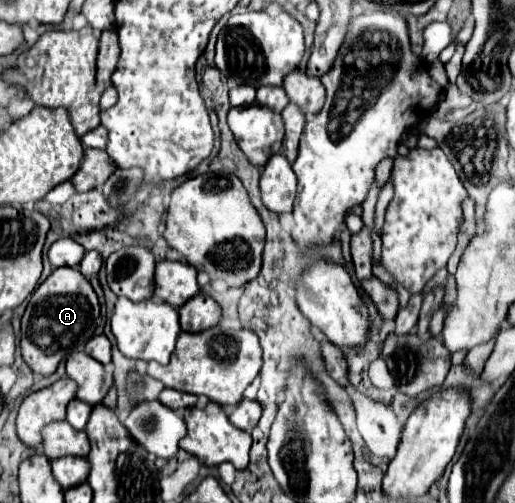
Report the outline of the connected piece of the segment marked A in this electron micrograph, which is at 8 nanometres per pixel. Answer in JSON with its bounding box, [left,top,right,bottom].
[21,238,99,376]

